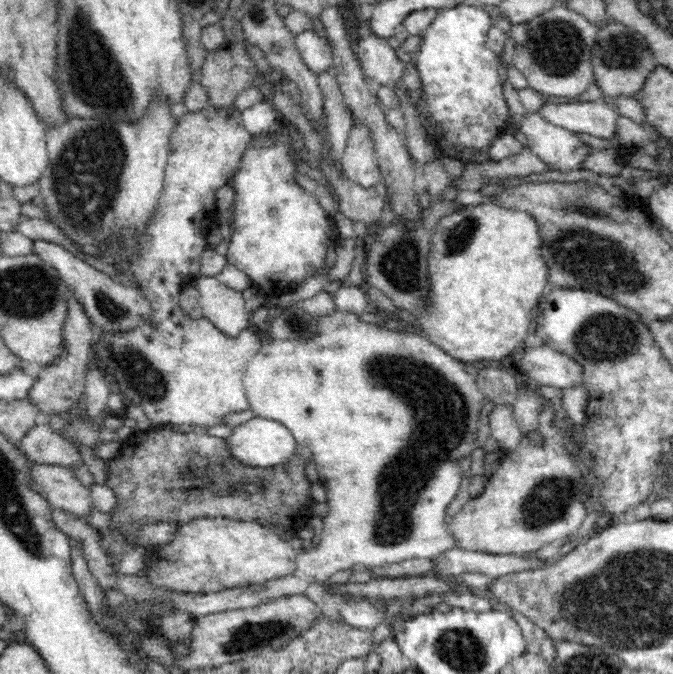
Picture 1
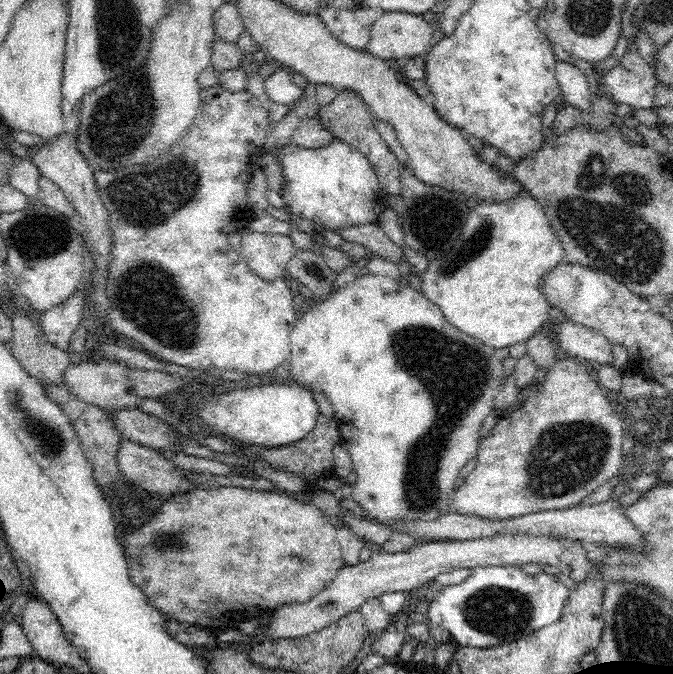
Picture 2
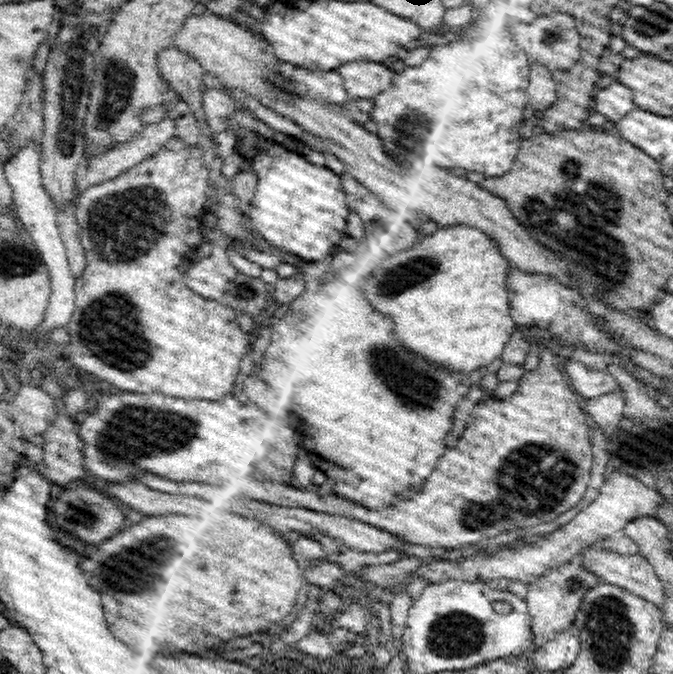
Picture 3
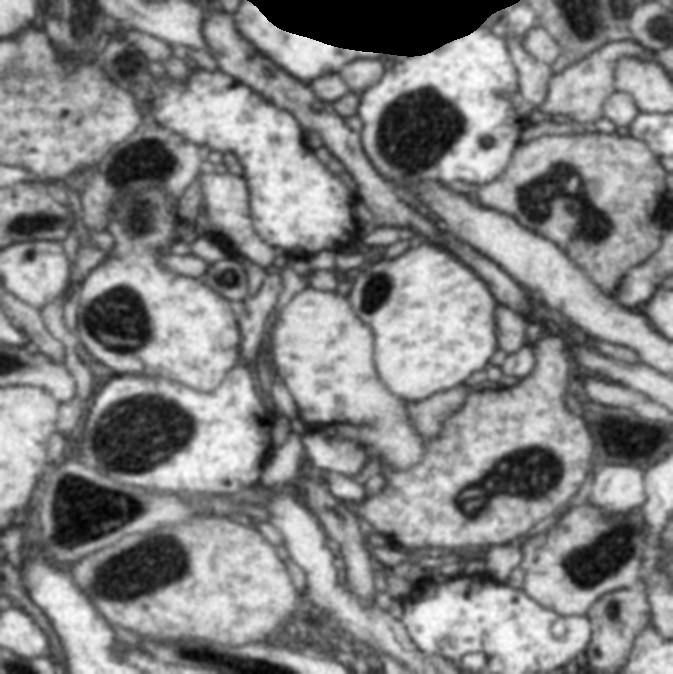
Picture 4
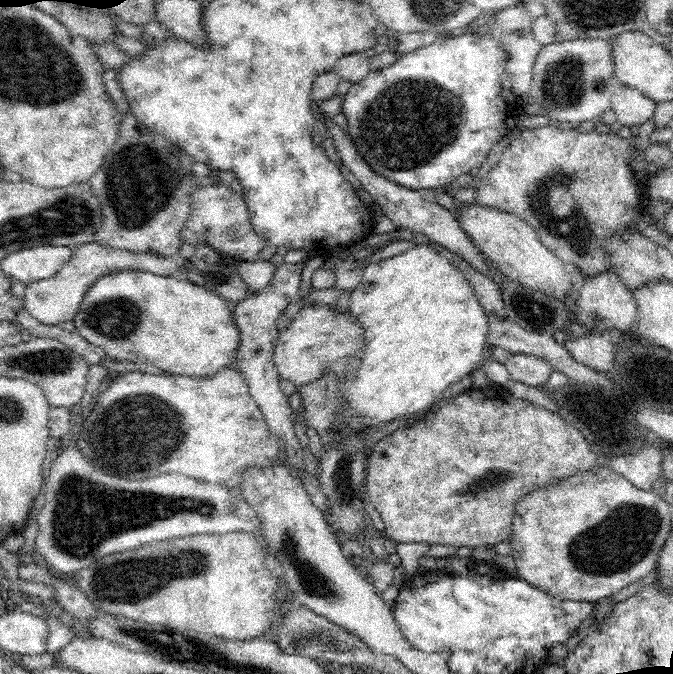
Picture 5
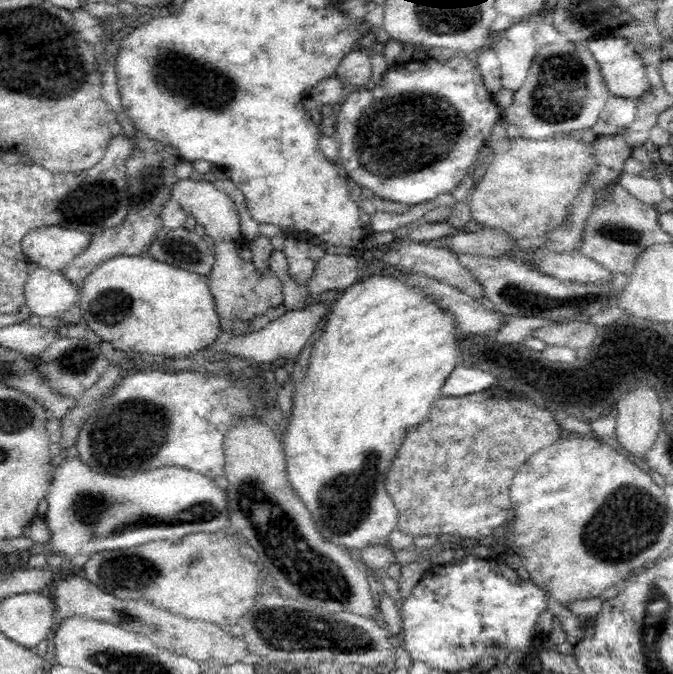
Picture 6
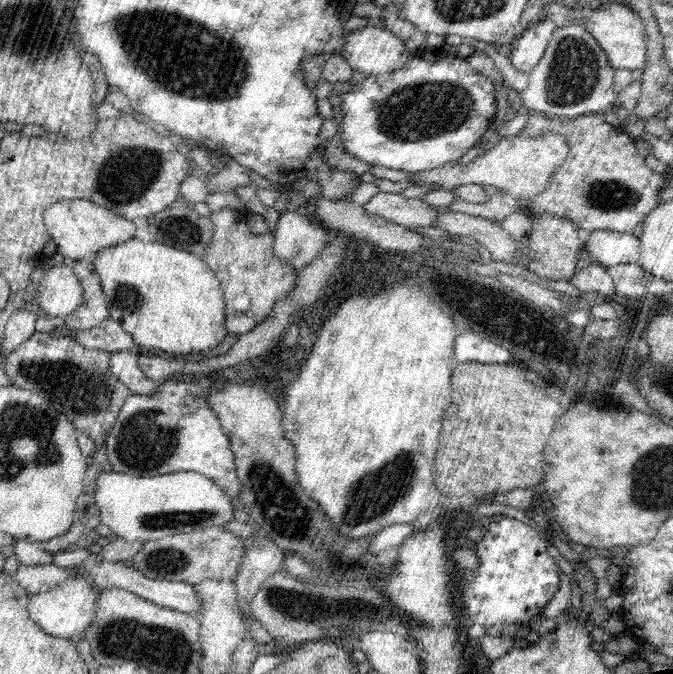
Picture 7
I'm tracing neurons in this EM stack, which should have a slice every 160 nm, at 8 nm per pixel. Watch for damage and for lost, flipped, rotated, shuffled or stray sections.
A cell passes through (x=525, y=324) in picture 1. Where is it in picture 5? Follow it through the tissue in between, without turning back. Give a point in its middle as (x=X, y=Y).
(x=423, y=326)

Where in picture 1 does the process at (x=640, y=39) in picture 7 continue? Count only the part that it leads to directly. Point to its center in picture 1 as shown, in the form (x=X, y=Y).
(x=672, y=107)

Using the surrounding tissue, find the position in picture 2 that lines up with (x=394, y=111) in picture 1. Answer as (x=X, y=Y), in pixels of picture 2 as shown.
(x=435, y=82)

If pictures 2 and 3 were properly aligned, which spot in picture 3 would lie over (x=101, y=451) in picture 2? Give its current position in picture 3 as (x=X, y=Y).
(x=65, y=483)

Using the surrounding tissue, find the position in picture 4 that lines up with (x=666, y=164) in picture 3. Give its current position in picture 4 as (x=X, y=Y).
(x=664, y=168)

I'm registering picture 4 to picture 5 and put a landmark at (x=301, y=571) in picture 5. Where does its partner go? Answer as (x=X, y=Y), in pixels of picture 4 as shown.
(x=300, y=570)

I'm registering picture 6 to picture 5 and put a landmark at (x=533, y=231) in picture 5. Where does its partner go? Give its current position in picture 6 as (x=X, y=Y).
(x=536, y=233)

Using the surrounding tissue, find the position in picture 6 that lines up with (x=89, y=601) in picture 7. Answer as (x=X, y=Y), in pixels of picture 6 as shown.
(x=54, y=605)

